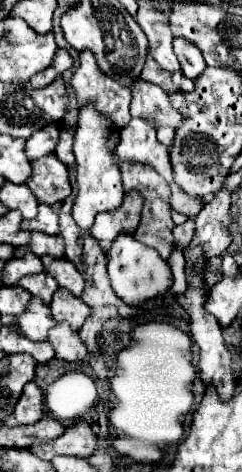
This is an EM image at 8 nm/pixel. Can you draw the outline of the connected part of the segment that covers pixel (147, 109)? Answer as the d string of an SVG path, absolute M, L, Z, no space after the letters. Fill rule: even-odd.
M135 79L131 87L131 117L143 117L147 119L153 127L177 127L179 117L177 111L169 105L167 93L155 85L147 83L145 79Z

